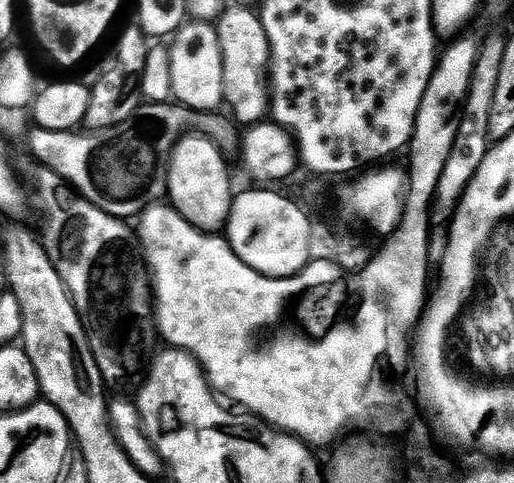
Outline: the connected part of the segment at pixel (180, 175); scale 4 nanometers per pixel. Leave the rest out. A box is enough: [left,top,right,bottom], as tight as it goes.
[167,135,231,235]

